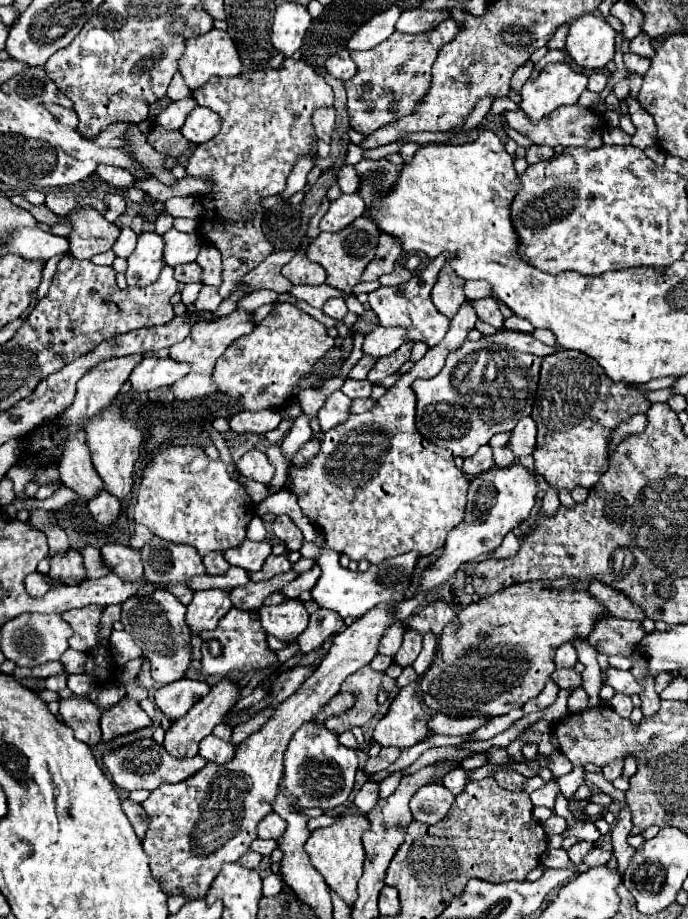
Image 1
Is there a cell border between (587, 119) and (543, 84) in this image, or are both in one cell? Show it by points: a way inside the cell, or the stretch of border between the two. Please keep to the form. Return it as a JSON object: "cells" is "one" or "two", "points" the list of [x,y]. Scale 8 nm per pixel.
{"cells":"two","points":[[519,110],[523,111],[524,115],[527,115],[533,124],[538,124],[546,115],[550,115],[550,113],[553,113],[560,107],[577,104]]}

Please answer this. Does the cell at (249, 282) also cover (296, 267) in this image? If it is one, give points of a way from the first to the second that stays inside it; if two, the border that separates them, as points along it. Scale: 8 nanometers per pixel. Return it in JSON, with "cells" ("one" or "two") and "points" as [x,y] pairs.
{"cells":"two","points":[[293,286],[282,275],[281,270],[294,256],[295,250]]}

